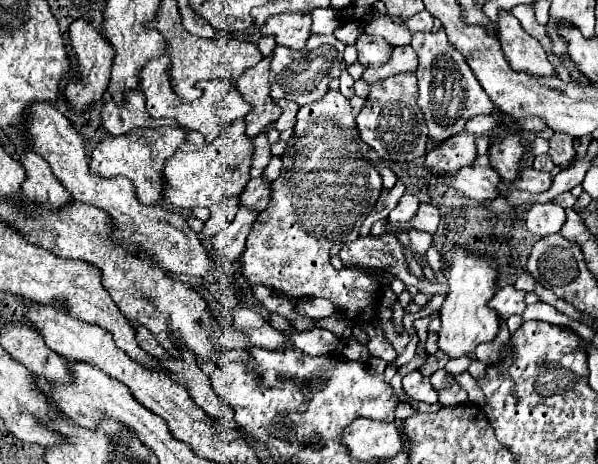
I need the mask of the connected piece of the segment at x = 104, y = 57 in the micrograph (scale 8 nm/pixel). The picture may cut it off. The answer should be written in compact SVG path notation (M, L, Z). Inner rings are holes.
M79 17L79 19L75 19L71 23L69 37L71 37L71 47L73 47L75 55L77 55L77 71L75 71L77 79L67 83L65 97L69 99L69 103L73 105L75 111L83 111L93 101L101 99L101 95L105 93L109 73L111 73L111 65L113 65L113 57L115 57L115 49L109 45L107 39L103 39L103 35L93 27L93 23L89 23L83 17Z

